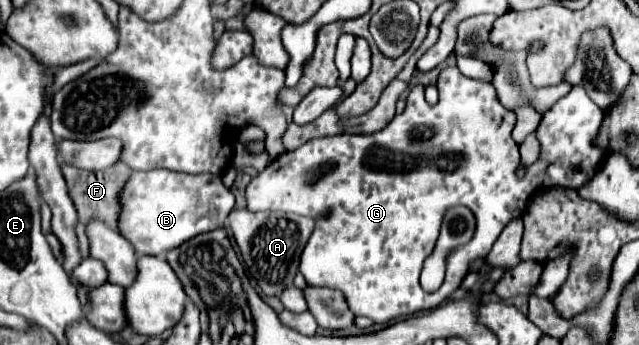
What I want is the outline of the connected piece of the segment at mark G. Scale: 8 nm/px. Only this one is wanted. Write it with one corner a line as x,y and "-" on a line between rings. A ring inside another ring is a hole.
447,67
447,69
441,71
441,75
438,77
437,88
439,91
439,103
431,107
431,105
423,99
421,85
411,87
411,93
409,93
409,97
407,97
407,107
405,107
405,111
403,111
401,115
397,115
397,117
387,125
387,129
389,129
389,145
387,145
387,135
385,135
385,145
381,145
381,133
377,133
377,135
367,135
369,147
367,147
367,143
363,143
363,139
351,139
351,135
335,135
335,137
313,139
313,141
309,141
311,145
305,143
303,147
299,147
299,149
295,149
295,151
291,151
291,153
281,155
281,157
277,159
277,163
271,161
271,165
269,165
265,171
261,171
259,177
255,177
255,179
249,183
249,187
247,187
247,209
249,209
249,211
277,211
277,209
279,209
279,211
297,213
297,215
307,215
307,217
315,217
315,219
317,219
315,231
313,231
313,235
311,235
307,247
305,247
305,251
303,251
303,255
301,255
301,267
299,267
299,269
301,269
303,277
307,279
309,285
315,285
315,287
329,287
329,289
339,289
339,291
343,291
343,295
345,295
345,299
347,299
351,311
353,311
355,315
365,315
365,317
373,319
375,323
387,323
387,321
397,319
397,317
403,317
403,315
413,315
413,313
417,313
417,311
425,311
425,309
435,309
435,307
439,307
439,305
441,305
441,303
461,285
463,277
467,275
469,263
471,263
473,259
477,259
477,257
487,257
489,251
491,251
491,247
493,247
493,243
495,243
495,239
497,239
499,233
503,231
503,227
505,227
515,215
517,215
517,217
523,215
523,211
525,211
525,207
527,207
527,199
529,199
535,191
539,191
541,185
543,185
543,189
551,189
551,187
557,187
557,185
559,185
559,187
577,189
577,187
581,187
583,183
587,183
589,179
593,179
593,175
601,169
603,159
605,159
605,153
595,145
595,137
597,137
599,127
601,127
601,121
603,121
603,111
587,97
587,93
583,91
583,87
579,87
579,85
575,85
575,87
571,89
569,95
565,95
563,99
559,99
559,103
555,103
555,107
551,107
551,109
543,115
543,119
541,119
541,123
539,123
539,127
537,127
537,135
539,135
539,141
541,141
541,147
543,147
541,159
539,159
535,165
527,165
527,173
525,173
521,179
519,179
519,175
517,175
517,169
521,167
519,147
517,147
517,143
511,139
511,111
507,111
507,109
499,103
493,85
491,85
491,83
477,81
477,79
465,77
465,75
459,73
457,67
-
455,205
465,205
465,207
469,207
469,209
473,211
473,215
475,215
475,219
477,219
475,237
471,239
471,243
461,245
459,249
455,249
455,251
449,255
449,259
447,259
447,275
445,275
443,285
441,285
435,293
425,293
425,291
421,289
421,285
419,285
419,273
421,273
423,261
427,259
427,255
429,255
429,253
433,251
433,247
435,247
435,241
437,241
437,237
439,237
439,229
441,229
441,221
443,221
443,217
445,217
445,211
447,211
449,207
455,207
-
325,211
331,211
331,215
329,215
327,219
321,217

